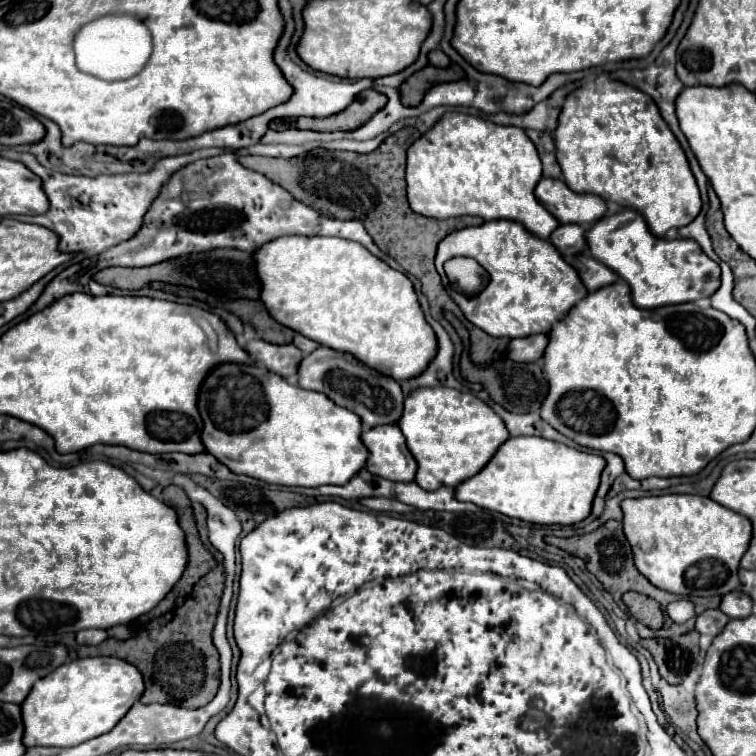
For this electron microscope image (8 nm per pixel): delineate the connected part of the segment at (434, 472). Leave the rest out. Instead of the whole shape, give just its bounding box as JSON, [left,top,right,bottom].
[399,388,509,490]

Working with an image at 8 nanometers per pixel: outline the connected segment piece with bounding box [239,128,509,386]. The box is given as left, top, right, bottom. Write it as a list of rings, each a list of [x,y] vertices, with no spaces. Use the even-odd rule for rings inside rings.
[[[403,128],[397,134],[389,136],[375,152],[371,154],[355,154],[355,152],[329,152],[323,148],[317,148],[305,156],[297,158],[267,158],[267,156],[241,156],[239,162],[245,164],[245,168],[261,172],[275,184],[289,190],[297,200],[303,204],[313,206],[317,212],[339,218],[339,220],[361,220],[365,224],[365,230],[375,240],[375,244],[381,248],[381,252],[389,254],[397,260],[397,264],[407,270],[409,274],[419,278],[422,292],[427,296],[431,315],[438,320],[449,334],[454,344],[453,375],[456,379],[468,386],[460,375],[459,360],[463,350],[460,338],[457,336],[451,324],[443,317],[444,311],[453,312],[469,330],[471,334],[471,360],[475,364],[491,364],[493,360],[501,360],[507,352],[507,338],[493,338],[485,334],[481,328],[473,326],[465,320],[459,306],[451,300],[451,297],[441,284],[441,279],[436,271],[433,259],[437,252],[437,244],[449,236],[455,230],[479,226],[483,220],[477,216],[463,216],[462,218],[450,218],[447,220],[435,220],[417,216],[405,198],[405,164],[407,164],[407,148],[419,138],[421,134],[415,128]]]

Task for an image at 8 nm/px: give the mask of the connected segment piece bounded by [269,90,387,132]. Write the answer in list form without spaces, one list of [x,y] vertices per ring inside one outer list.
[[[365,90],[357,96],[357,100],[343,110],[337,116],[329,116],[329,118],[297,118],[293,122],[279,120],[273,122],[273,130],[313,130],[313,132],[349,132],[349,130],[357,130],[361,124],[365,124],[365,120],[369,120],[369,116],[377,114],[381,108],[385,108],[387,104],[387,96],[377,92],[377,90]]]

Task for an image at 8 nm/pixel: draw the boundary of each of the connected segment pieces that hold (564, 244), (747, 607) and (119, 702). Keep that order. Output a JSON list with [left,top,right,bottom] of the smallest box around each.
[[551,224,587,256],[721,590,753,618],[21,658,145,744]]

